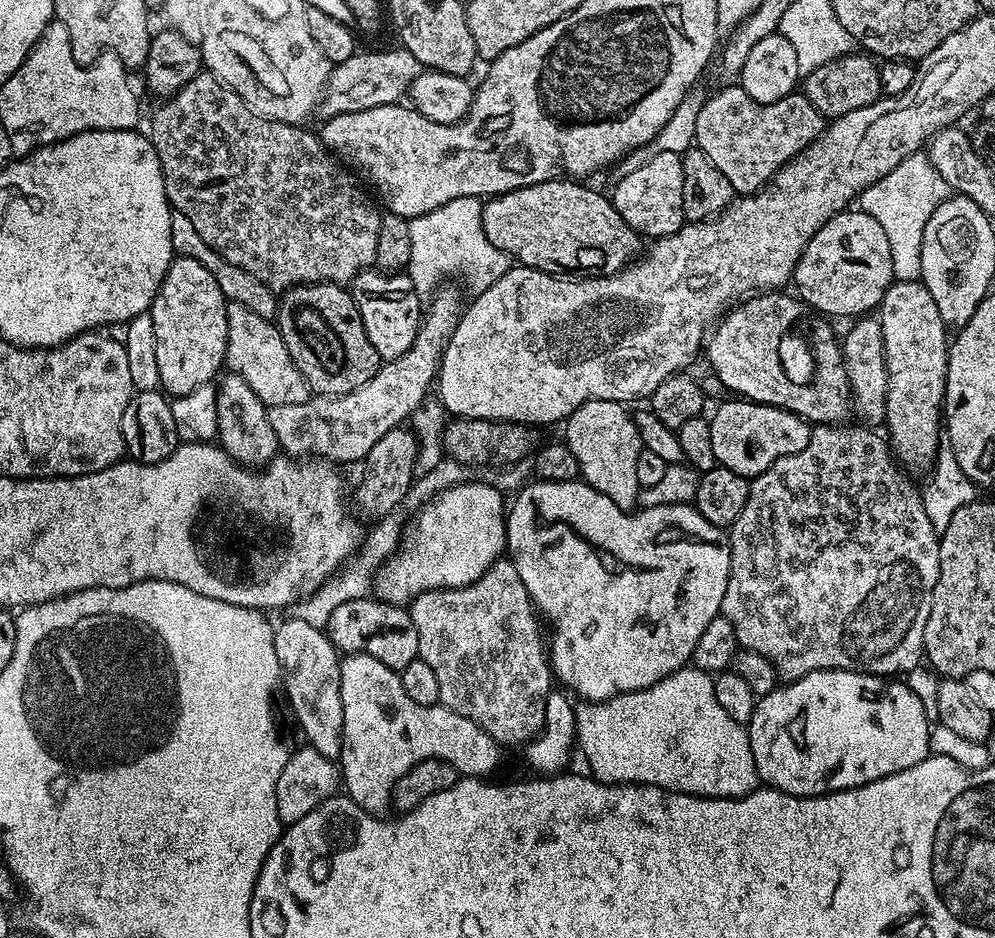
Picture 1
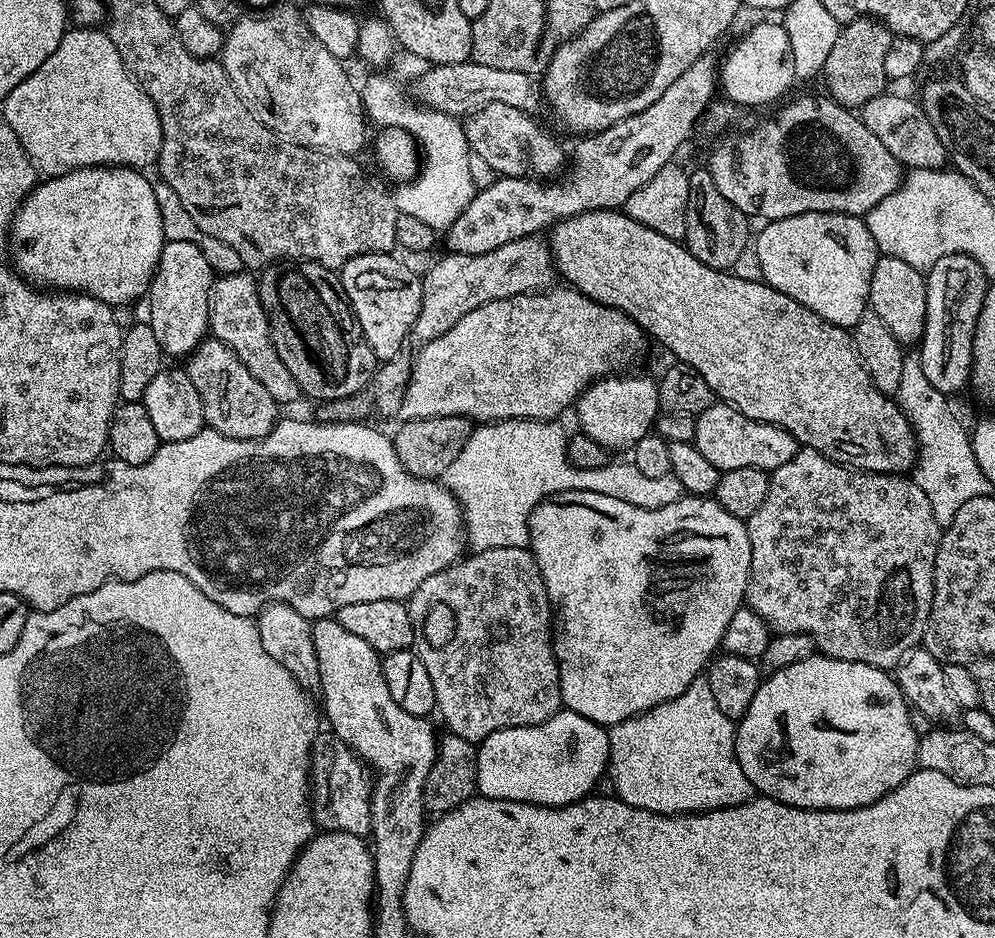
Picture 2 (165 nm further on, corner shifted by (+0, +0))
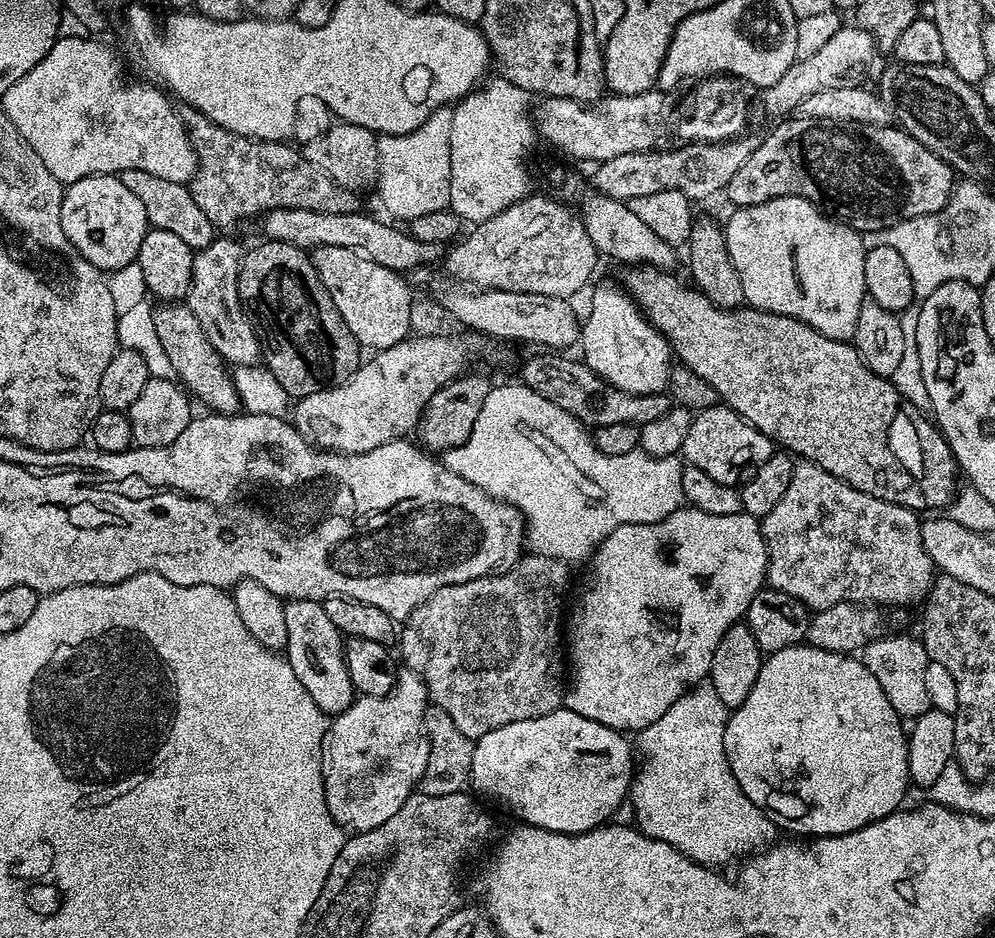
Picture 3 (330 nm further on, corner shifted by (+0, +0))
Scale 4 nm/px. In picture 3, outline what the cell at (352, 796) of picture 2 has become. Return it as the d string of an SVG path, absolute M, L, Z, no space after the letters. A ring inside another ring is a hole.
M407 670L401 672L401 676L399 673L394 680L394 694L386 696L360 696L345 712L339 713L333 719L336 721L329 728L327 725L322 732L318 751L320 753L320 779L324 786L324 801L328 807L328 813L332 815L332 819L341 828L352 834L374 830L374 826L382 826L382 822L394 818L394 814L398 814L398 810L402 810L406 798L412 795L414 789L419 785L422 774L426 770L426 762L428 761L428 735L424 733L424 715L428 707L430 707L428 687L424 685L423 678L417 672L409 672Z

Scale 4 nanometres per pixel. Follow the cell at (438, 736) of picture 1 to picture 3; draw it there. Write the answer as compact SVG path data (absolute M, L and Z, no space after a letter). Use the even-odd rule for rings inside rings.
M289 600L284 609L288 634L286 659L298 682L302 682L306 694L320 707L321 713L345 712L354 703L354 689L344 661L345 637L326 618L326 610L319 600Z

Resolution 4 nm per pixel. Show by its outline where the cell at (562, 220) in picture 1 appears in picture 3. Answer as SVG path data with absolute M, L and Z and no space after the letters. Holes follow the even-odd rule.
M632 266L627 269L628 277L622 281L623 287L629 296L635 300L644 315L658 331L668 340L668 345L672 347L675 359L683 367L694 370L701 378L706 378L710 386L714 386L717 397L728 407L732 408L742 417L749 420L752 425L762 434L769 436L781 449L795 454L797 457L808 460L812 464L822 466L830 474L834 474L844 484L854 486L854 490L862 490L874 498L882 498L886 502L894 502L898 506L911 508L917 514L924 514L927 508L947 509L952 503L957 491L956 476L958 477L958 465L952 456L952 448L946 442L943 432L939 427L934 426L931 419L923 416L921 409L917 405L906 400L894 385L891 379L874 374L864 365L858 350L847 340L835 340L818 330L814 330L797 316L783 316L773 312L761 312L759 308L751 306L741 306L734 309L717 308L714 301L695 287L683 284L676 276L671 276L671 271L657 268L655 266Z

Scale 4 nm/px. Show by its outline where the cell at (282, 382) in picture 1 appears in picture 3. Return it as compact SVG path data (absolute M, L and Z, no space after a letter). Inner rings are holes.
M223 238L214 239L210 246L199 249L192 258L192 281L186 303L220 357L229 365L251 368L261 363L262 340L256 337L257 325L252 325L244 313L246 305L238 290L238 273L245 251L245 245Z

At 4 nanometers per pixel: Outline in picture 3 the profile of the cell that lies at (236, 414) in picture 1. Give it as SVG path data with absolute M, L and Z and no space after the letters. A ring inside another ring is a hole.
M168 302L156 307L160 308L156 308L150 313L152 328L156 331L158 342L162 342L162 350L166 354L166 358L170 358L170 366L178 377L179 383L197 401L200 399L208 407L205 409L221 416L237 415L241 411L242 405L233 373L230 371L229 365L218 354L218 350L214 350L214 346L210 346L202 325L199 324L198 318L194 318L187 303Z

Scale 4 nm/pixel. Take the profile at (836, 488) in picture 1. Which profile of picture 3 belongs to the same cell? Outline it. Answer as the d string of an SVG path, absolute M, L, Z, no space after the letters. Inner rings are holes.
M801 459L792 469L786 494L782 494L778 506L762 518L768 547L767 587L790 594L810 610L839 604L883 606L885 609L919 605L932 591L934 583L934 565L923 546L921 523L921 517L911 508L854 490L854 486L842 483L834 474L822 470L822 466Z

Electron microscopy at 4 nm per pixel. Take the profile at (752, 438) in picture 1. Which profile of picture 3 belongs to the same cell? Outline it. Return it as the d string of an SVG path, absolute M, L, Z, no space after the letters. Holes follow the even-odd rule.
M718 402L713 408L693 415L682 456L687 463L698 466L698 470L706 470L706 474L710 474L714 482L736 486L741 483L745 473L766 462L766 458L770 458L773 451L774 441L769 436L762 434L749 420L743 420L727 404Z

